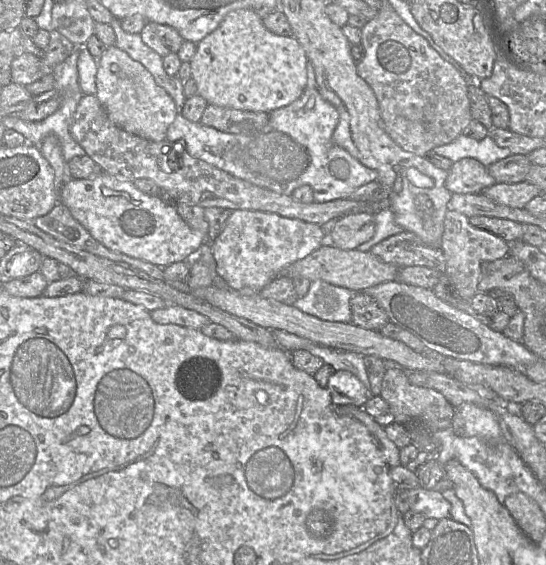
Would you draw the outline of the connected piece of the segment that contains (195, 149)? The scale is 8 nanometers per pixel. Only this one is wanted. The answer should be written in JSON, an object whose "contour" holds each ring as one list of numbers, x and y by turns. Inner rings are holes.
{"contour":[[121,19,110,23,116,35,115,46,141,63,153,76,155,82,173,98,177,116,169,126,166,140,183,143,194,158,211,164,229,174,283,195,292,196,295,189,308,185,313,190,314,202,324,203,349,198,360,186,378,180,377,171,364,166,340,146,333,144,332,136,339,122,337,109,319,93,312,63,307,61,306,88,296,101,272,111,266,126,253,134,231,134,191,122,183,117,186,101,183,83,178,76,169,76,163,67,163,57,148,47,138,33,128,33,121,27],[335,159,345,159,350,174,346,180,335,178,329,165]]}

